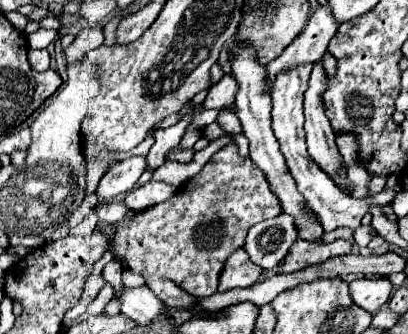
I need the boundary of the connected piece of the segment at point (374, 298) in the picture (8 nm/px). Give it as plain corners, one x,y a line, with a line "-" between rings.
387,277
381,279
359,279
349,283
349,295
355,305
365,309
367,313
377,313
391,295
391,281

